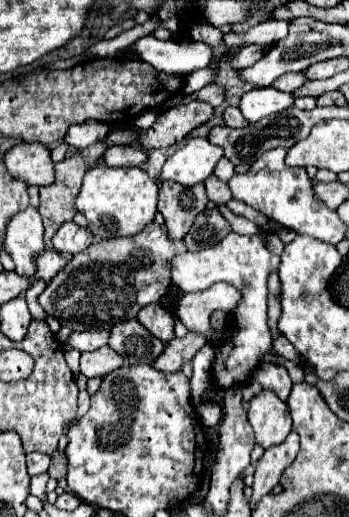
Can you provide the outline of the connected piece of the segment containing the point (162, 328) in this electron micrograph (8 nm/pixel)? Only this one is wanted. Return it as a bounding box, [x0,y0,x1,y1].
[136,303,174,343]

